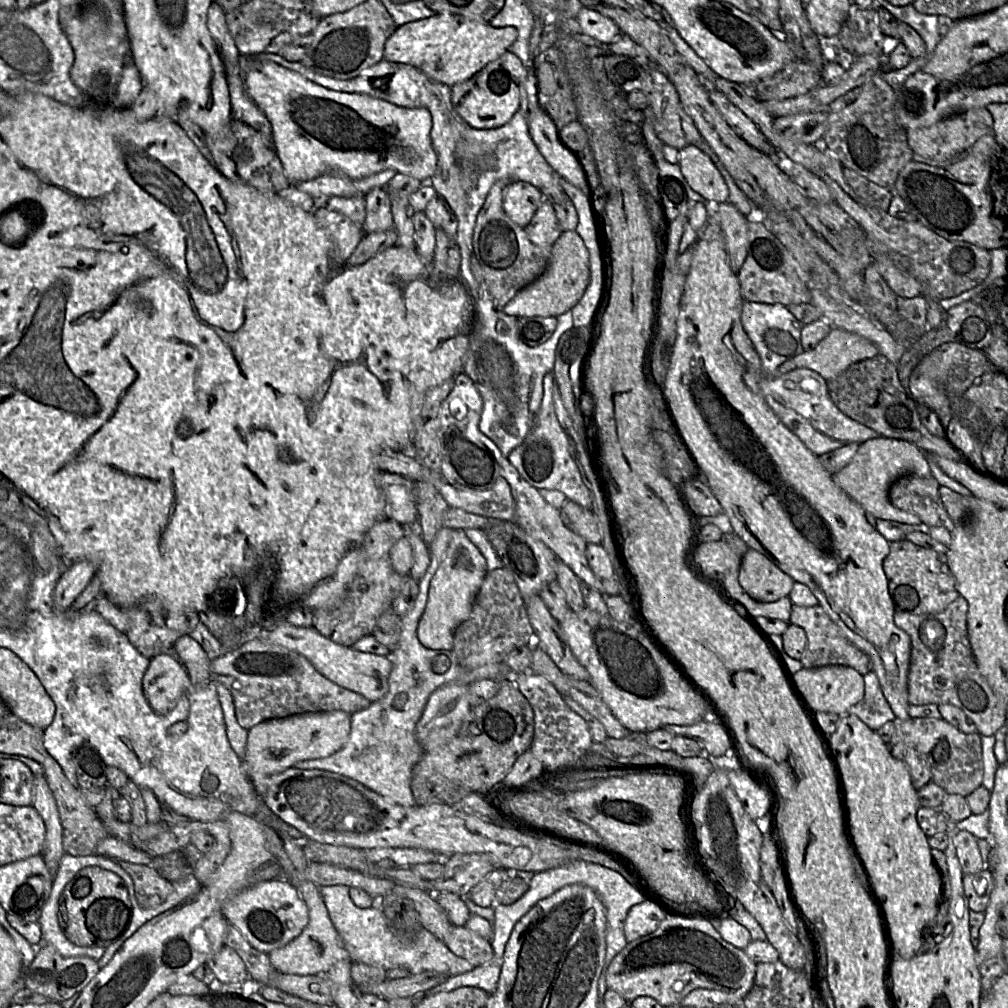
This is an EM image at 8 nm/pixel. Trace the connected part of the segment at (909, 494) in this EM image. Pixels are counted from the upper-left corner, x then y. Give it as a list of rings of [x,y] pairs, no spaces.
[[[908,474],[898,478],[892,483],[889,489],[888,498],[894,507],[919,516],[922,523],[927,526],[944,527],[952,532],[954,523],[949,517],[940,498],[939,488],[940,485],[933,476],[922,478],[914,474]]]

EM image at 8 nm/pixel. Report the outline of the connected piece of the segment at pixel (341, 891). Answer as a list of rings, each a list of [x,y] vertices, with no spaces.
[[[342,885],[322,887],[320,894],[328,910],[329,917],[342,940],[342,946],[349,953],[352,963],[361,962],[369,965],[392,969],[391,956],[397,945],[397,936],[386,919],[381,906],[370,908],[357,907],[349,894],[349,887]]]

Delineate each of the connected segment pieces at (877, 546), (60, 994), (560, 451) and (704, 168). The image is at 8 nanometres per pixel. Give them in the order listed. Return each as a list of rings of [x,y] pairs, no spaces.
[[[709,214],[706,224],[698,232],[699,237],[694,244],[693,260],[690,270],[686,275],[684,291],[680,301],[680,309],[677,317],[676,341],[664,382],[665,395],[669,401],[672,413],[686,445],[700,466],[701,475],[707,477],[708,486],[720,502],[723,512],[728,516],[734,533],[738,535],[749,548],[764,554],[782,571],[790,575],[794,581],[801,582],[810,588],[818,599],[819,605],[839,626],[846,637],[870,657],[872,670],[878,677],[882,692],[893,713],[896,718],[906,720],[910,718],[907,709],[910,705],[908,701],[908,672],[911,656],[911,639],[904,630],[897,627],[894,623],[894,605],[888,590],[888,579],[883,570],[883,561],[889,554],[890,543],[867,521],[864,509],[838,487],[833,480],[833,476],[822,467],[819,456],[812,453],[805,444],[780,421],[766,403],[760,387],[762,377],[760,357],[741,323],[741,312],[745,300],[741,295],[738,273],[732,270],[729,263],[721,226],[719,222]]]
[[[42,943],[32,962],[22,974],[23,987],[47,997],[52,1002],[62,1003],[79,994],[100,970],[98,961],[88,956],[64,957],[48,943]]]
[[[553,372],[543,378],[543,397],[540,408],[534,418],[534,425],[524,441],[508,455],[508,460],[521,477],[537,489],[558,490],[568,500],[584,508],[592,508],[592,493],[582,480],[580,471],[569,452],[567,435],[560,425],[553,403]]]
[[[687,145],[679,150],[679,166],[691,188],[710,203],[728,201],[729,190],[722,174],[701,149]]]

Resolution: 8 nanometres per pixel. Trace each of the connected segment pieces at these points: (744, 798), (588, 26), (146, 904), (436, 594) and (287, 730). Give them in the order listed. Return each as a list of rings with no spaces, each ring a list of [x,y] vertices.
[[[737,768],[728,770],[728,778],[749,817],[752,820],[763,820],[768,806],[765,791]]]
[[[582,7],[576,17],[582,31],[602,44],[610,44],[622,35],[617,24],[597,10]]]
[[[117,862],[131,876],[141,907],[150,909],[159,906],[173,892],[172,883],[163,878],[153,866]]]
[[[454,529],[443,560],[430,582],[427,604],[418,623],[417,637],[423,646],[433,650],[452,650],[455,629],[469,617],[488,571],[479,549],[463,530]]]
[[[341,710],[312,712],[269,719],[248,732],[245,757],[242,760],[252,785],[264,793],[264,780],[269,776],[293,768],[297,762],[330,756],[347,742],[350,715]]]

